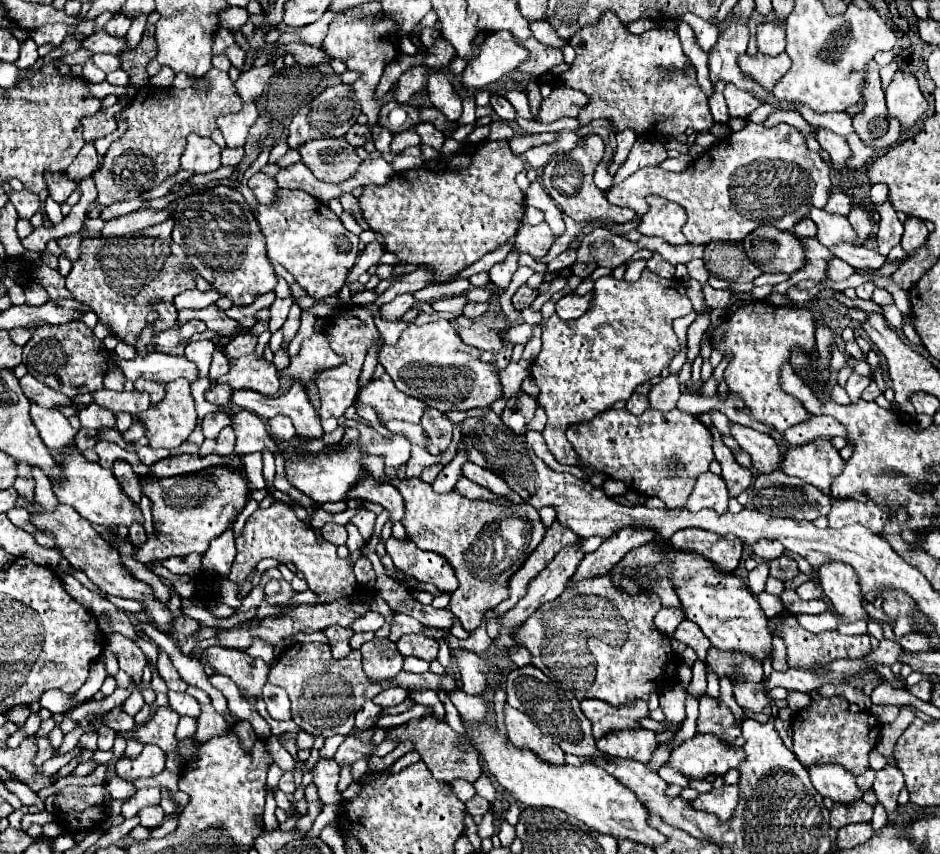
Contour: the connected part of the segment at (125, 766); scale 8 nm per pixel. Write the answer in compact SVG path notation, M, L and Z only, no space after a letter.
M147 744L137 758L121 756L115 764L117 774L125 780L151 778L157 776L163 768L165 768L165 752L155 744Z

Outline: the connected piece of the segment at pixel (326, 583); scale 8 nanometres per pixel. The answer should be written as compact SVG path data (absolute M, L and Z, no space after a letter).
M275 502L265 510L255 510L251 518L245 522L245 528L241 536L237 538L237 558L233 562L233 570L229 574L229 580L241 584L239 596L245 596L253 586L247 580L247 574L251 568L259 564L263 558L275 558L279 562L293 562L299 572L303 572L309 590L317 592L319 602L333 602L343 596L357 594L357 580L353 574L353 568L349 560L341 560L337 556L337 548L327 540L317 540L313 528L305 526L289 506Z

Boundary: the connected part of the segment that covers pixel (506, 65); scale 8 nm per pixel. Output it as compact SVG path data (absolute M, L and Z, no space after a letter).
M493 32L479 46L479 54L461 74L465 90L481 90L501 76L513 72L527 58L527 50L517 46L509 32Z

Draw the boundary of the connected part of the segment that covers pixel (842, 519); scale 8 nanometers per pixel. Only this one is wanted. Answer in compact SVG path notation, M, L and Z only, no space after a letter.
M833 500L829 512L829 528L843 528L847 524L863 524L871 532L879 534L881 528L889 522L889 508L877 508L873 500L857 502L857 500Z

